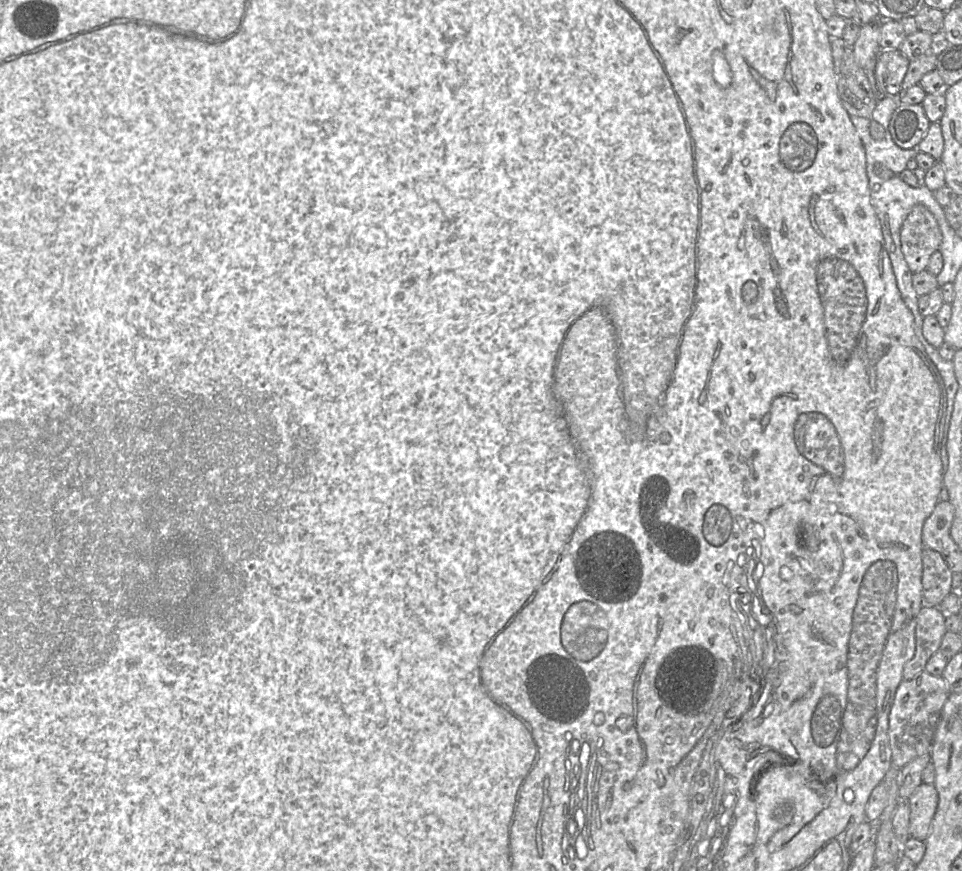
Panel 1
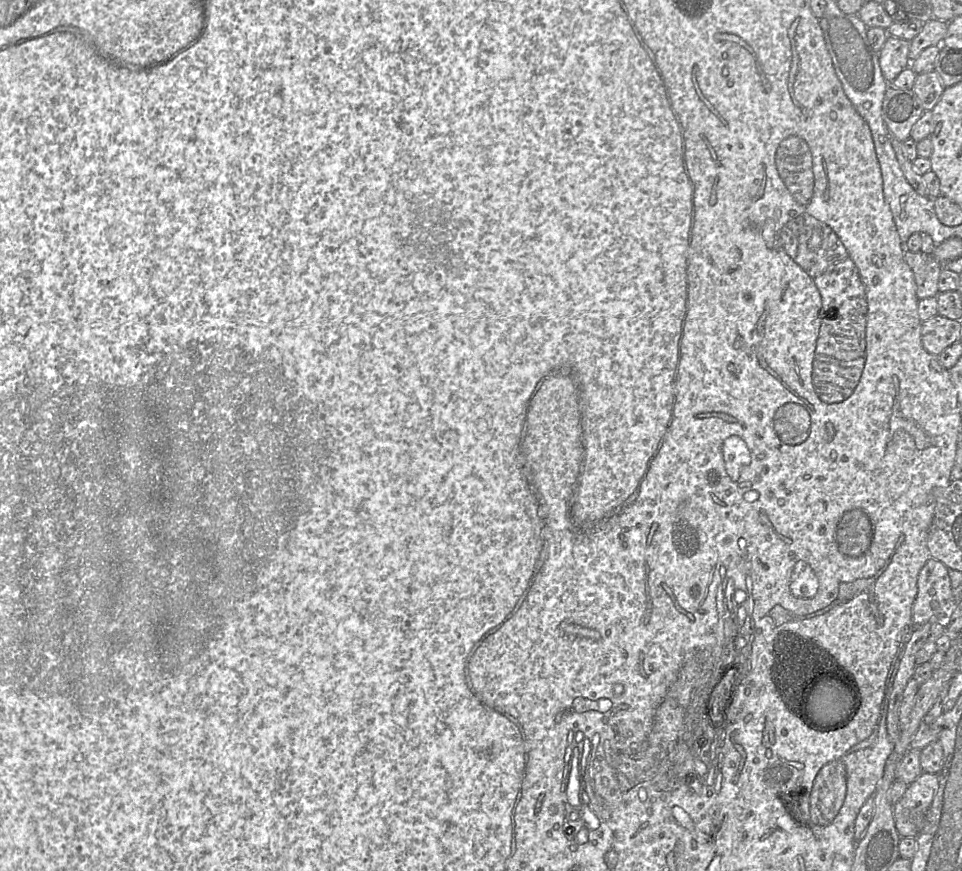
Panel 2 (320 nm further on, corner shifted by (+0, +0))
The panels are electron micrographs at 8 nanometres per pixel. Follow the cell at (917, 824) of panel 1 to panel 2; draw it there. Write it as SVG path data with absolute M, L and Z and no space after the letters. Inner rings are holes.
M923 772L894 804L896 829L901 837L917 837L939 787L938 774Z

